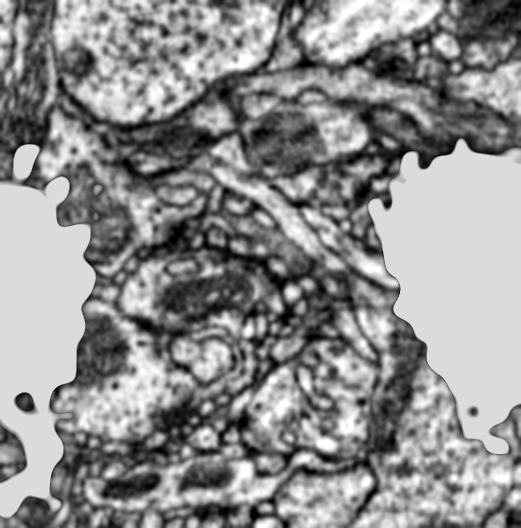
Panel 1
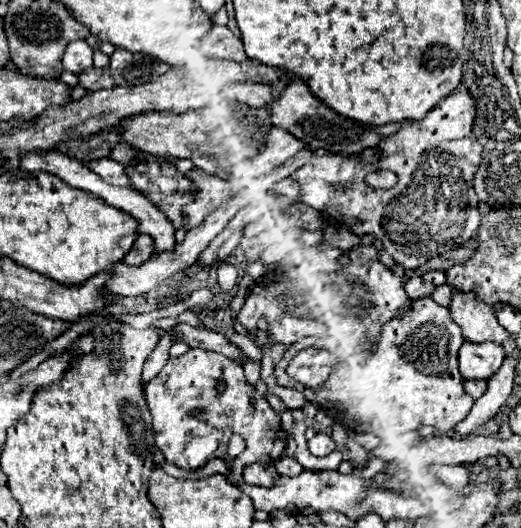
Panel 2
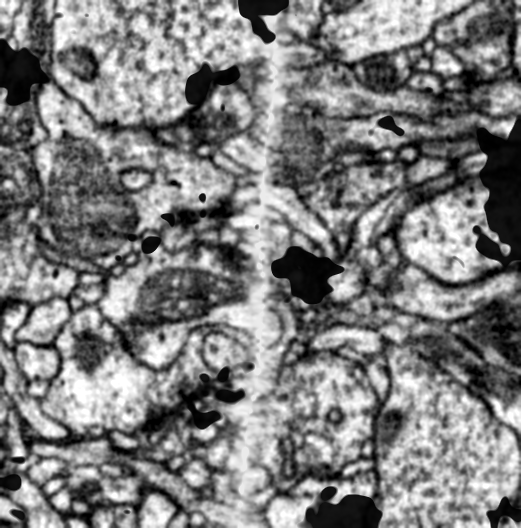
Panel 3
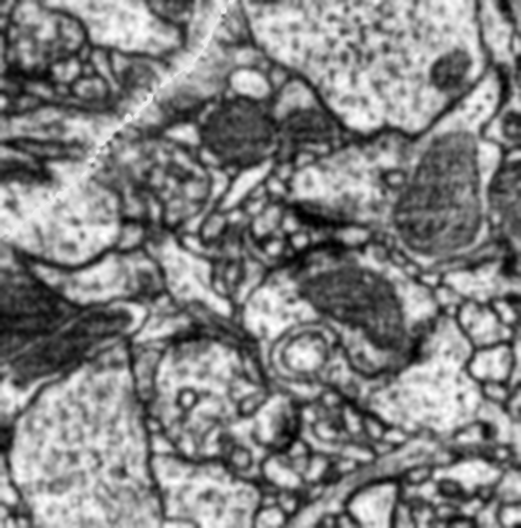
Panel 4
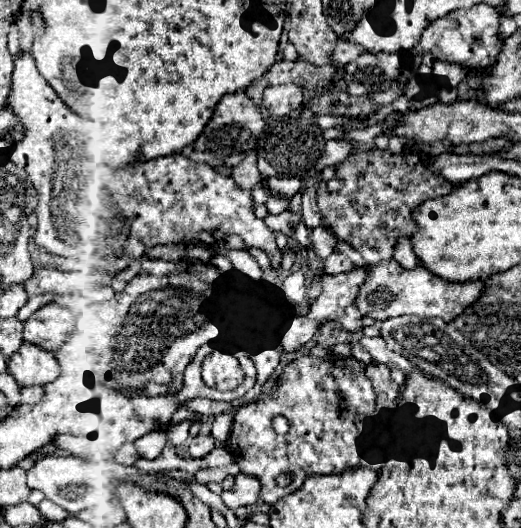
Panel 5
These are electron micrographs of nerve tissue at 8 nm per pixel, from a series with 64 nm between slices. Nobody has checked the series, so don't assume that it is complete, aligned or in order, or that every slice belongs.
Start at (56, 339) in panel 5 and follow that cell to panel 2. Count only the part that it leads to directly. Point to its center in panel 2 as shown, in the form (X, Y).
(478, 321)

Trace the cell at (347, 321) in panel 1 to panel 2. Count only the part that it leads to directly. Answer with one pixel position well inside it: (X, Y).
(158, 361)

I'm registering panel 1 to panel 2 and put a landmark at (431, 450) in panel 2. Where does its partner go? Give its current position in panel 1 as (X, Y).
(82, 456)

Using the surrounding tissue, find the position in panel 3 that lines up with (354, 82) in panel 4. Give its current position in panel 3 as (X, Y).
(174, 82)

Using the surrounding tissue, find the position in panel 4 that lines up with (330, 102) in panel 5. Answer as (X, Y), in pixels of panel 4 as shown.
(195, 84)

